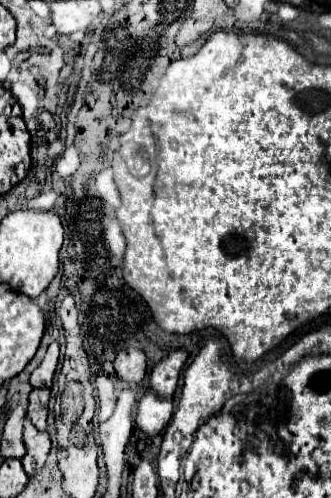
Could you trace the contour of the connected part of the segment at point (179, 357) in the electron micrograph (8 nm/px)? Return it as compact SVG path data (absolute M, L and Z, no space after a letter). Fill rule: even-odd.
M183 349L173 351L167 359L159 361L153 371L151 371L151 389L159 395L159 397L171 397L177 389L177 381L179 381L179 373L183 369L187 361L187 353Z

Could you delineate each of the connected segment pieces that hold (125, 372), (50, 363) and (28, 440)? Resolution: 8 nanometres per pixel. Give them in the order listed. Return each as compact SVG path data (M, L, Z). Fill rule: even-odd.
M125 349L117 353L115 375L125 383L141 383L147 371L147 357L141 349Z
M51 343L43 363L31 375L31 387L33 389L35 387L51 387L51 381L53 381L53 375L55 375L55 367L57 367L57 359L59 359L59 343Z
M25 421L23 439L25 439L25 445L27 445L27 455L23 457L23 467L25 467L27 475L33 477L45 465L45 459L47 459L49 449L51 449L51 439L49 439L47 431L43 431L43 433L37 431L29 421Z

